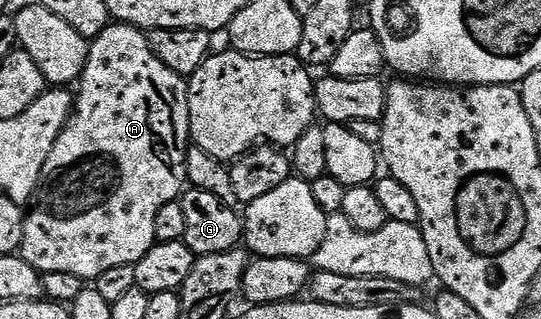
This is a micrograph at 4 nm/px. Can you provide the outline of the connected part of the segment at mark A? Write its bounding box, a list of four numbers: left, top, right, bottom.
[20,22,191,281]

